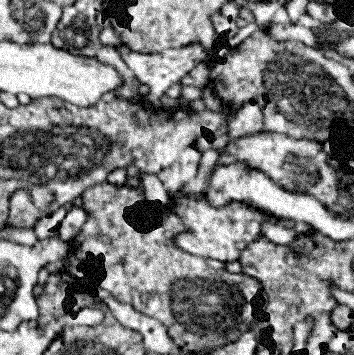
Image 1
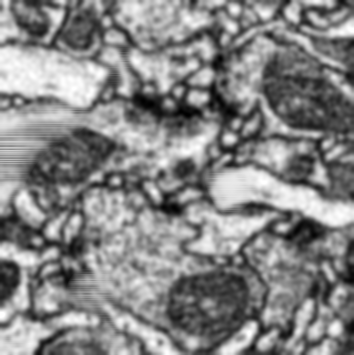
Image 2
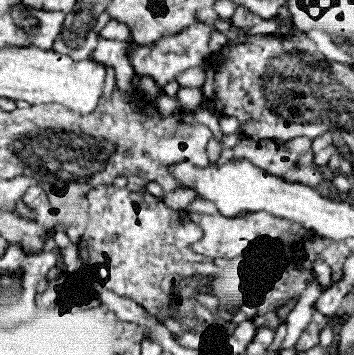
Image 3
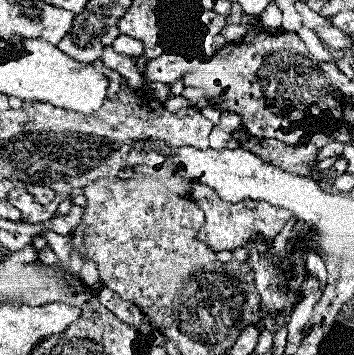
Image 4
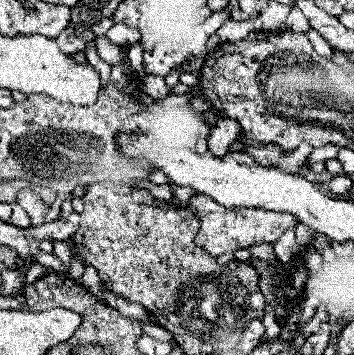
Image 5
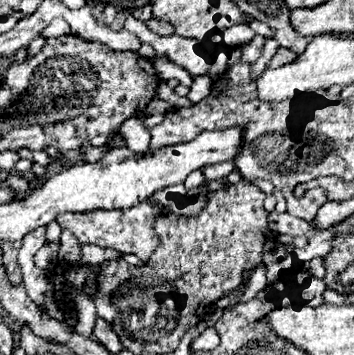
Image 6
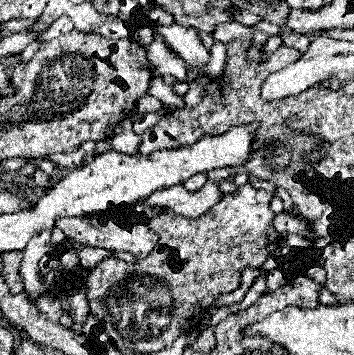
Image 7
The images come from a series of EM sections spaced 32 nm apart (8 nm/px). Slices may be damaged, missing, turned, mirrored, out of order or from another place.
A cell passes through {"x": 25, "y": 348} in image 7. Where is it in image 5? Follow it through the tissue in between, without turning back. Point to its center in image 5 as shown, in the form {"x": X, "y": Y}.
{"x": 316, "y": 345}

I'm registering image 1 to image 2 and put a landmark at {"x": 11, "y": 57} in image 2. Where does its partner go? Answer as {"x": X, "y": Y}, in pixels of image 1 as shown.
{"x": 9, "y": 54}

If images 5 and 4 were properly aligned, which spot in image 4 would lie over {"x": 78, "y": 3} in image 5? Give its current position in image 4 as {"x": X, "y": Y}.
{"x": 82, "y": 11}

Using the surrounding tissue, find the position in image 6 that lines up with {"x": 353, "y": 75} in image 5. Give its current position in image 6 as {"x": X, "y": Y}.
{"x": 1, "y": 77}

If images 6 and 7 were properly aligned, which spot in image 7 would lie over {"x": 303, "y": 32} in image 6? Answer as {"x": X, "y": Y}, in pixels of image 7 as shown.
{"x": 303, "y": 31}

